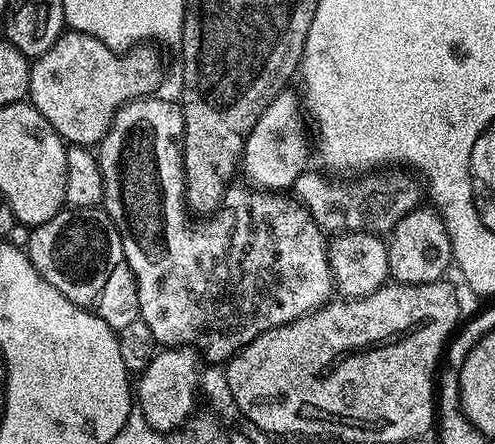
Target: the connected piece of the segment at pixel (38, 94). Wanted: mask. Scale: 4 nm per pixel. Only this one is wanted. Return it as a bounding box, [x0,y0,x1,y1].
[29,30,162,146]

